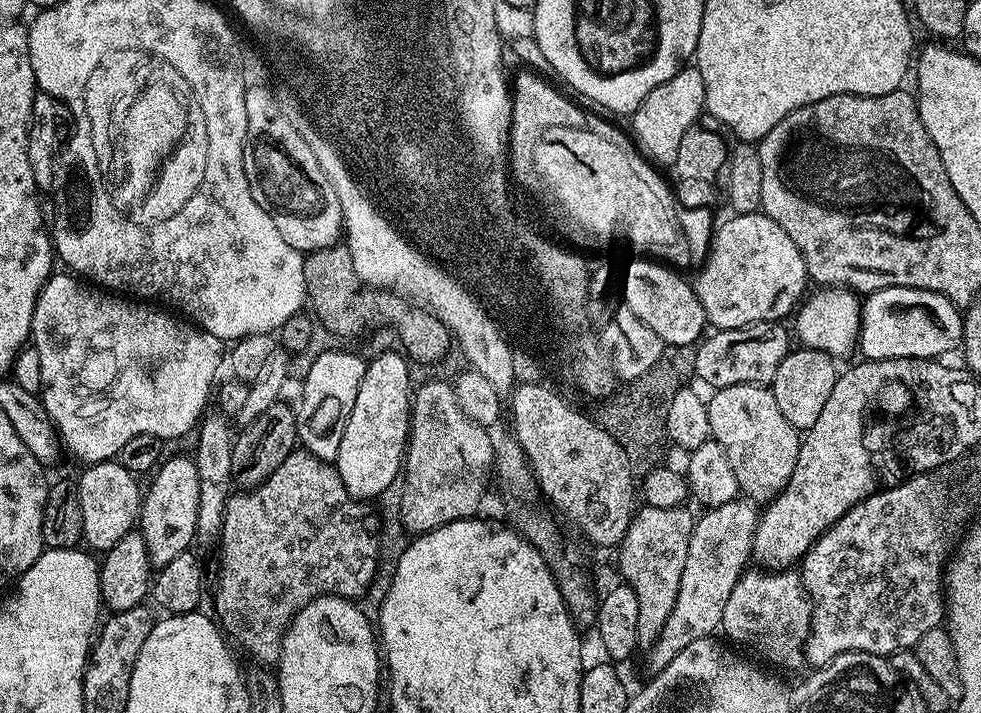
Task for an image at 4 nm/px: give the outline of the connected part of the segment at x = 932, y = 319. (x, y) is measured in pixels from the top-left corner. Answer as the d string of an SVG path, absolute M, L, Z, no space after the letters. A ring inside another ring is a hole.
M890 286L877 292L867 293L860 310L859 355L866 360L930 360L944 358L947 352L961 347L964 339L964 318L961 309L950 302L942 294L934 290L907 288L906 286Z

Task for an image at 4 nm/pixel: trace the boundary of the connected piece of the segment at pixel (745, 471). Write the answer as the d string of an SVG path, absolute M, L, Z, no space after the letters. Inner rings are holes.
M735 384L715 389L711 395L706 400L711 439L726 454L740 489L749 492L749 497L757 496L752 497L757 501L771 501L792 476L800 449L801 433L793 424L786 422L786 414L778 410L778 402L771 387Z

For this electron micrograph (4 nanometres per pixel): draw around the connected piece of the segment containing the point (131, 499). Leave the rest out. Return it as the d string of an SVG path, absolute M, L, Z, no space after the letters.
M115 459L89 463L84 470L80 480L78 479L83 543L89 549L103 554L114 546L114 542L118 542L118 538L122 538L137 527L142 503L142 484L136 481L139 479L133 472L123 468Z

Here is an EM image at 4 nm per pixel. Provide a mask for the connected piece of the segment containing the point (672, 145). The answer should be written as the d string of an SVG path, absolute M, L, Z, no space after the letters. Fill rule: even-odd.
M695 66L681 67L678 74L674 74L666 82L656 84L654 90L650 90L631 113L632 132L640 143L639 151L653 165L671 166L674 158L678 158L678 145L682 142L682 134L690 130L690 126L704 111L702 74Z

